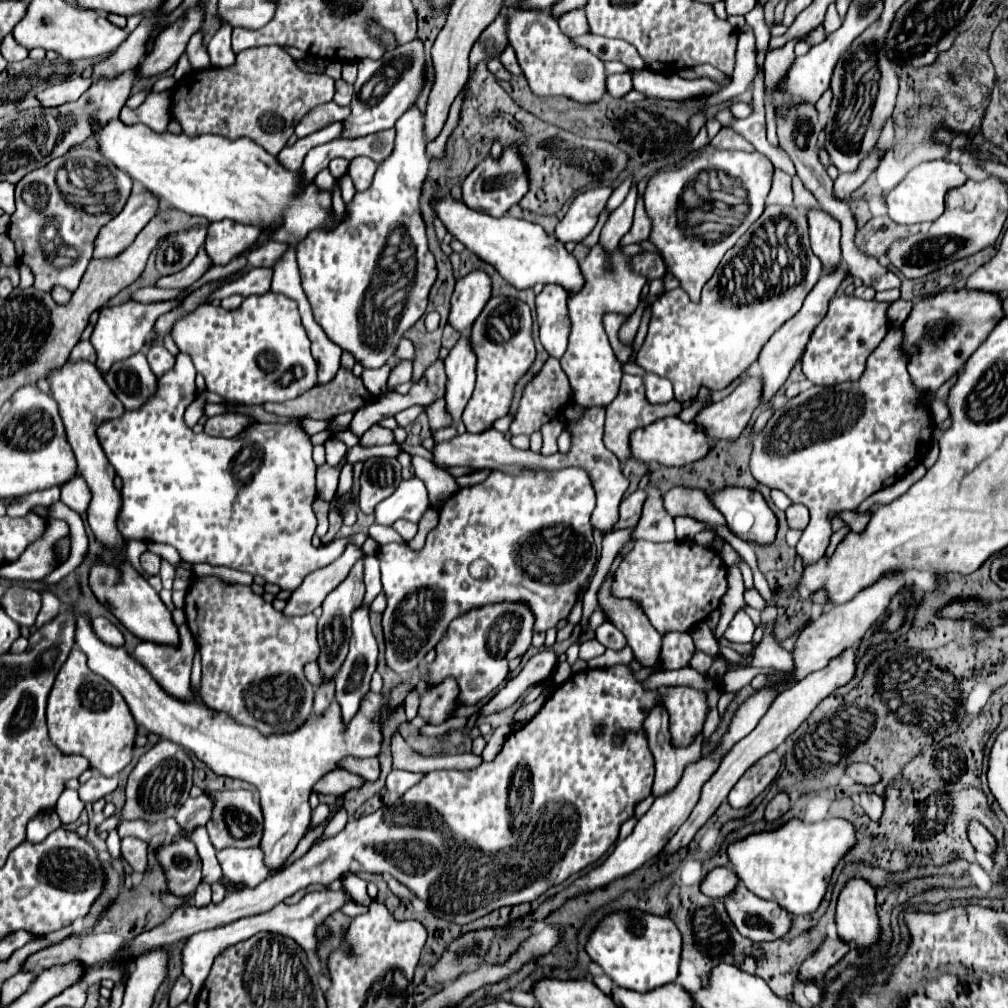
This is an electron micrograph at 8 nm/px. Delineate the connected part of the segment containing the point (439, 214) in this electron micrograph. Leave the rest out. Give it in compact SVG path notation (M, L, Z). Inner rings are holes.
M452 196L436 200L434 214L456 240L460 240L484 262L490 262L502 274L502 278L516 288L532 288L534 284L564 284L568 292L574 292L582 284L576 258L564 248L562 242L556 240L556 236L546 234L538 224L516 220L512 216L492 218L488 214L470 210L462 200Z

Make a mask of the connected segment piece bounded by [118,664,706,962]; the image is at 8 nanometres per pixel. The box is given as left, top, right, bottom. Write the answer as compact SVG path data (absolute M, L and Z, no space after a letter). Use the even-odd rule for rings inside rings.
M626 664L576 672L550 694L542 710L524 728L506 738L504 748L492 762L482 762L472 770L428 772L394 804L382 806L358 820L348 820L342 832L310 848L300 860L282 872L268 876L262 884L240 892L228 892L218 904L210 902L202 908L184 906L174 910L162 924L132 938L118 958L134 962L150 950L166 948L200 930L218 928L244 916L268 912L296 890L306 888L308 884L328 886L348 872L390 874L426 902L434 916L454 924L468 924L502 906L532 902L548 888L562 884L572 874L602 858L608 848L616 844L622 822L632 818L636 804L650 796L654 756L644 734L644 720L648 708L652 708L660 696L666 696L664 704L668 704L668 712L672 712L674 744L688 744L688 740L702 730L706 718L706 696L702 692L686 686L664 686L646 692ZM596 726L602 726L600 736L594 736ZM618 730L624 732L624 744L614 744L614 734Z

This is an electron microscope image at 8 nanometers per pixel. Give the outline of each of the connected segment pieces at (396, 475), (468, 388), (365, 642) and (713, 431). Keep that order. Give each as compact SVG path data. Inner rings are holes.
M370 458L362 466L358 502L364 514L374 514L376 504L392 496L402 482L402 466L396 458Z
M464 334L458 344L450 350L448 358L444 360L446 364L446 412L450 418L456 422L460 420L472 390L474 390L474 378L476 378L476 360L472 354L472 348L468 348L468 336Z
M360 604L354 612L352 612L352 638L350 638L350 652L340 668L340 672L336 674L336 700L340 702L342 708L342 716L344 720L350 720L356 712L356 708L360 708L360 696L364 696L364 692L370 690L370 678L376 670L376 656L378 656L378 644L372 636L370 630L370 622L368 622L368 606Z
M754 362L734 392L704 408L694 422L700 422L712 438L734 440L748 426L752 412L762 404L762 388L761 368L758 362Z

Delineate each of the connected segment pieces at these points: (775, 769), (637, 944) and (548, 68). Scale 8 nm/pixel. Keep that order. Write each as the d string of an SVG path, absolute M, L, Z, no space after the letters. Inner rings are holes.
M776 751L771 752L771 756L760 758L756 764L752 764L744 776L734 784L732 792L728 794L728 802L734 808L744 808L748 806L766 786L776 778L780 770L780 758Z
M614 910L590 932L584 950L614 984L636 992L648 992L648 988L658 988L678 976L682 938L676 924L666 916L642 910Z
M506 4L504 16L508 44L514 48L518 64L534 94L568 96L582 104L596 102L604 96L606 72L602 60L598 60L590 50L578 46L570 36L562 34L550 10L530 10L518 4Z

